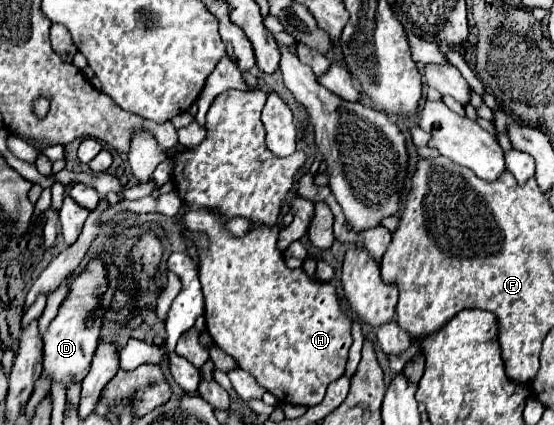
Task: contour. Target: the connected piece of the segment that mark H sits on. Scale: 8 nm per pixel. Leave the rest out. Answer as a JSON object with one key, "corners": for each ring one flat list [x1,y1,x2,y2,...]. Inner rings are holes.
{"corners":[[229,90,217,96,207,112,205,140,195,148,187,148,171,156,171,182,175,184,175,192,187,206,187,212,183,216,185,226,191,232,203,232,209,238,207,250,197,252,209,336,239,364,239,368,251,372,255,380,277,398,277,402,315,406,323,400,327,386,333,380,341,378,345,372,347,354,353,342,351,320,341,308,337,290,331,284,311,282,307,274,303,274,303,270,287,268,283,252,277,248,279,212,307,156,303,150,295,150,291,156,279,158,267,148,265,128,259,118,265,100,267,94,263,94,261,90],[231,218,247,218,251,222,251,230,245,236,229,234,225,230,225,224]]}

